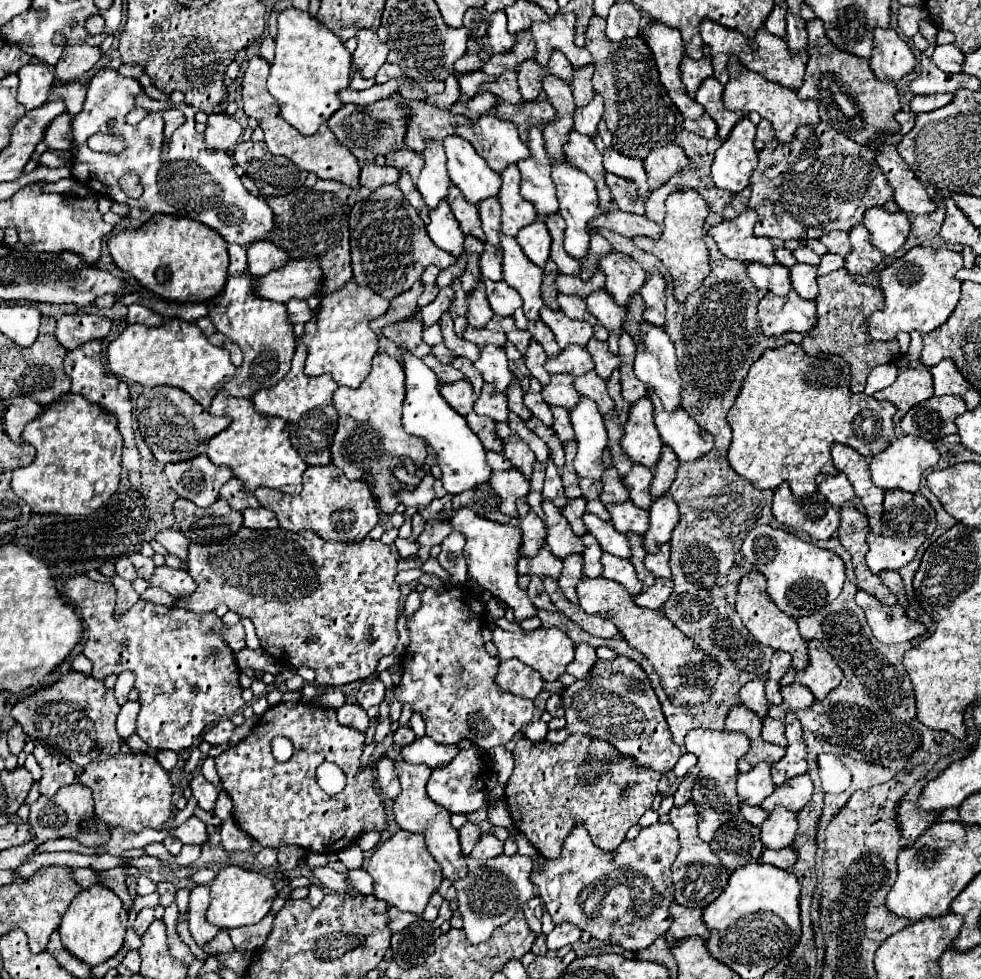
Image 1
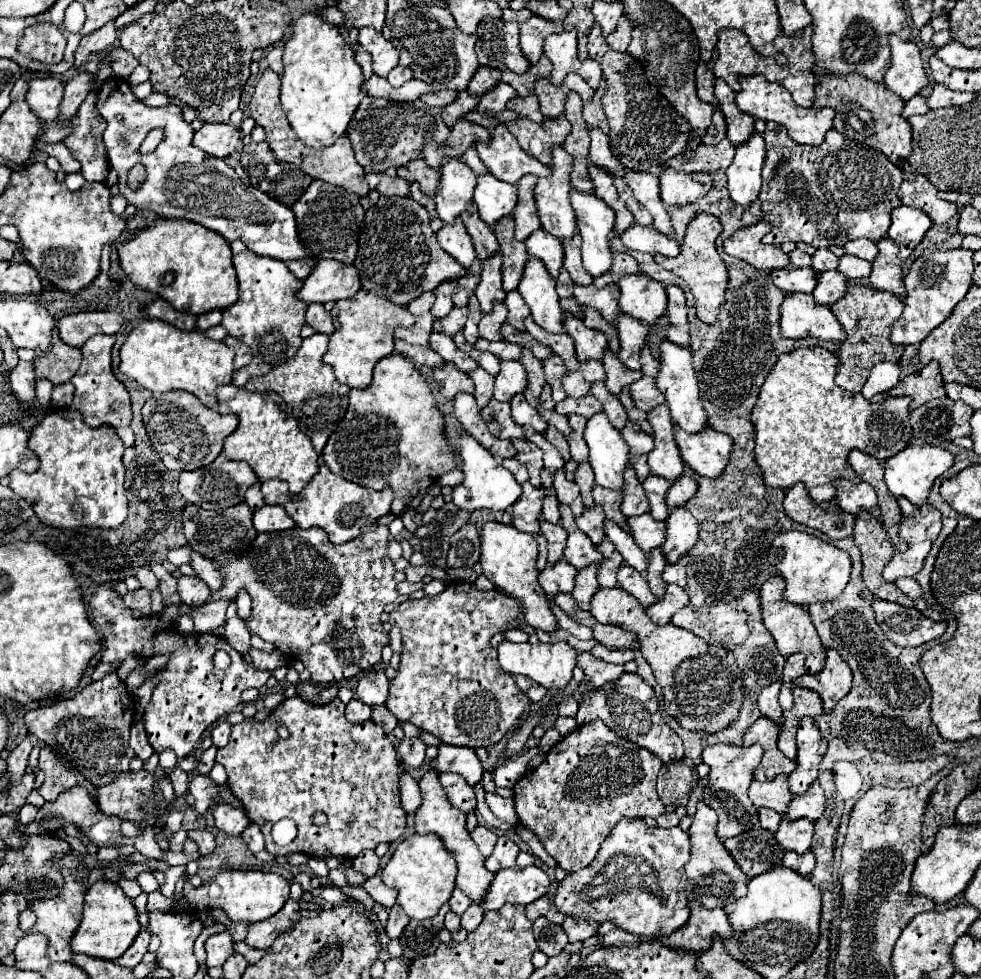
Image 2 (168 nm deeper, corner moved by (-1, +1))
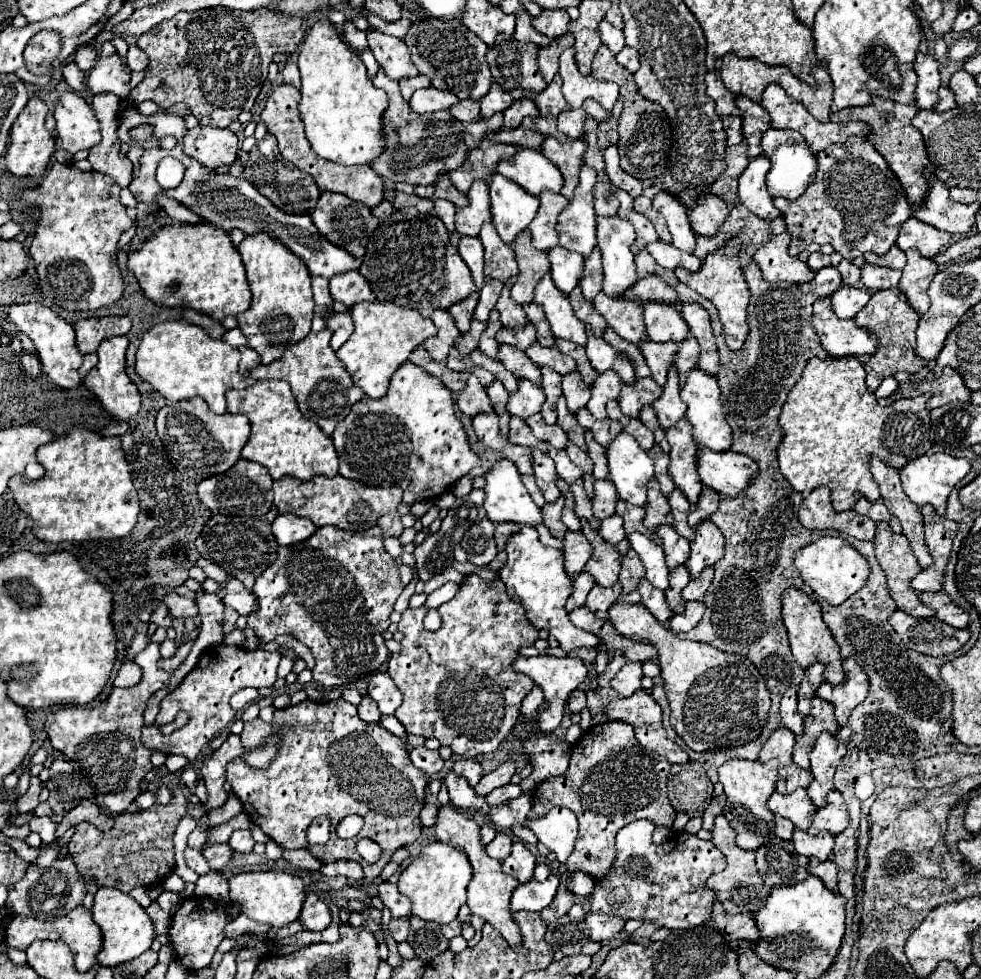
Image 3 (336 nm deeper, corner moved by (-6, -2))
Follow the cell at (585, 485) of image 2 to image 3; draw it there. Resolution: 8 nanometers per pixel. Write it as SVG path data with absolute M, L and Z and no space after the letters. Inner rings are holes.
M595 481L595 497L593 497L593 515L601 521L615 515L615 507L619 501L619 493L611 481Z

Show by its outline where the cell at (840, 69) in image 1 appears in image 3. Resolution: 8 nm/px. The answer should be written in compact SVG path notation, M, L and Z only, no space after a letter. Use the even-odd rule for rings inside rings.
M875 97L871 105L857 107L857 109L845 109L845 113L833 113L831 121L835 123L849 123L849 121L865 121L871 125L873 133L869 135L871 145L883 155L889 169L897 175L901 181L901 187L905 189L905 195L911 205L921 205L929 191L929 181L925 177L927 167L931 165L927 159L925 143L921 137L921 131L911 125L911 119L915 117L917 107L915 105L899 105L895 101L885 101L883 97Z

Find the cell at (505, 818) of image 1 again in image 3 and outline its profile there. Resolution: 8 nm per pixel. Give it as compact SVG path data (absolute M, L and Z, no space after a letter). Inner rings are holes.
M459 759L453 763L453 771L461 777L465 777L469 781L469 785L477 785L477 781L481 779L481 765L475 763L473 759Z

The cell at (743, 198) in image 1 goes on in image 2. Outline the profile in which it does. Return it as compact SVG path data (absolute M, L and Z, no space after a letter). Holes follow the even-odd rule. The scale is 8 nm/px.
M748 206L742 214L742 226L750 226L754 222L760 222L762 220L762 210L760 206Z

